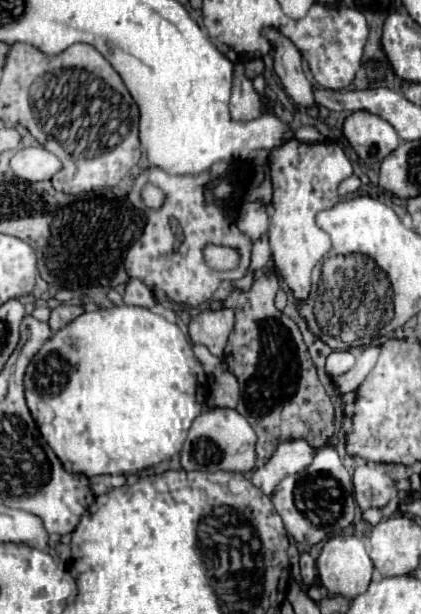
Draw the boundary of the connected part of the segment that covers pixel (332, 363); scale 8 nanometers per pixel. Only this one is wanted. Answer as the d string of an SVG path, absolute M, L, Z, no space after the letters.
M341 350L341 352L331 352L331 356L327 358L327 374L331 378L345 374L347 370L351 370L355 364L355 356L349 350Z

